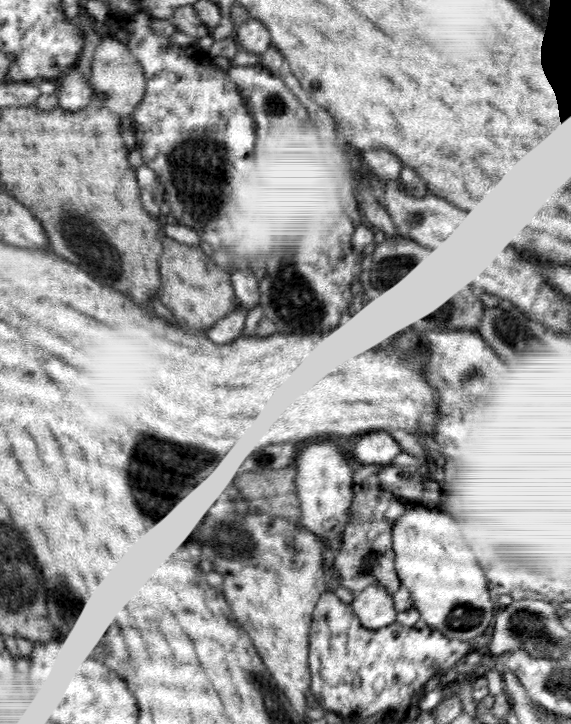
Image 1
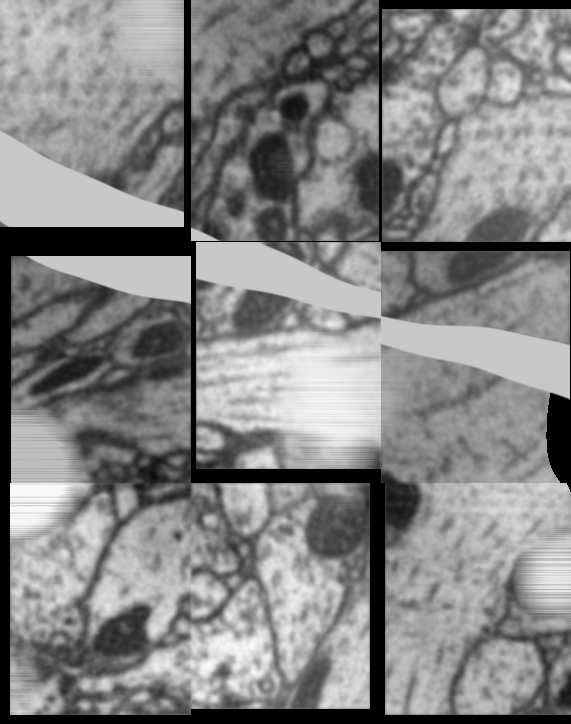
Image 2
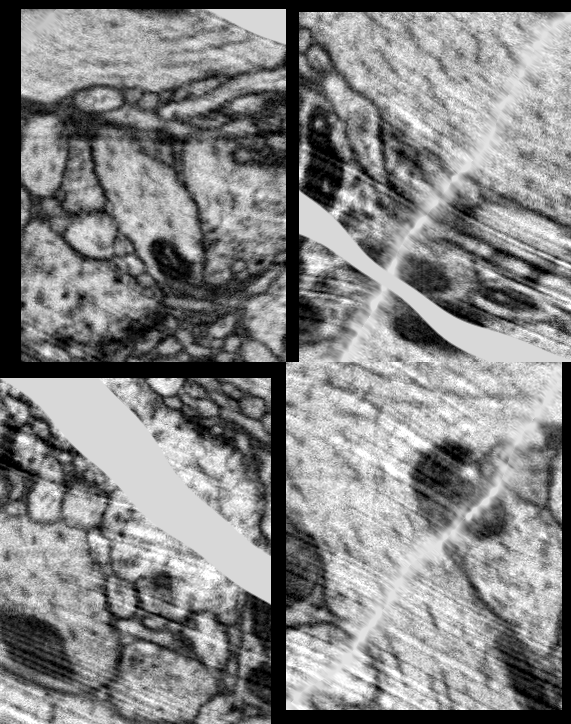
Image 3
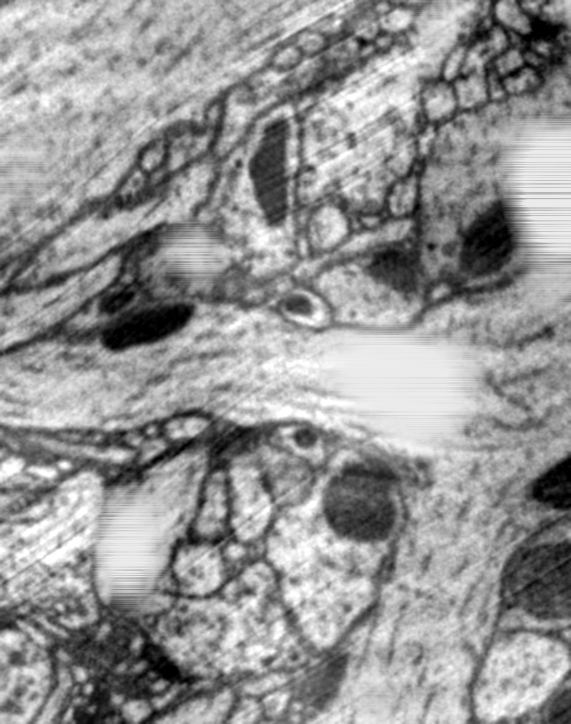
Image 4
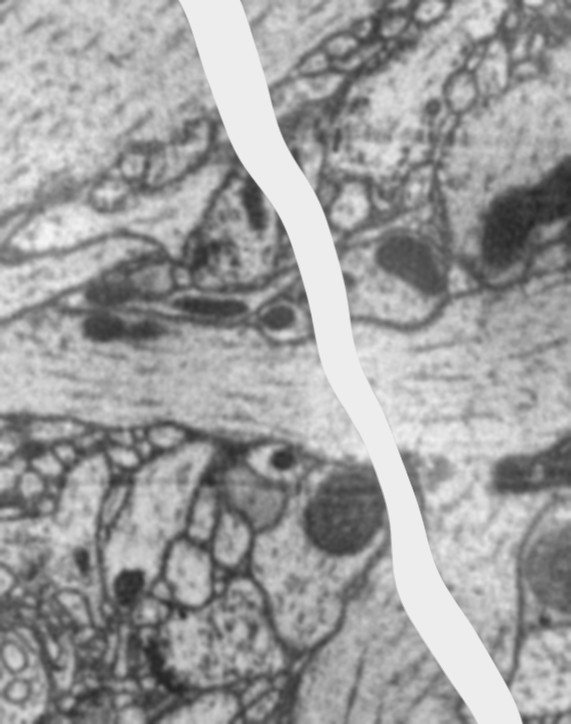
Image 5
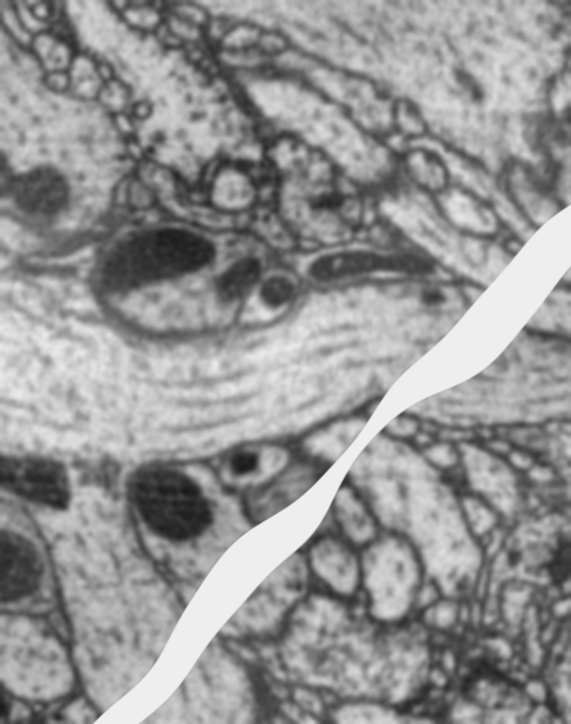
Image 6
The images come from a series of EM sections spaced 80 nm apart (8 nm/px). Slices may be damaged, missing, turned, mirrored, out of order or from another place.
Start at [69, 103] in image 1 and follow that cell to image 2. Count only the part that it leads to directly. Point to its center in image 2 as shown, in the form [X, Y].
[505, 79]

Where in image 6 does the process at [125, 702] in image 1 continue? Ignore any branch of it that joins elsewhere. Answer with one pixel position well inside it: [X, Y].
[23, 652]

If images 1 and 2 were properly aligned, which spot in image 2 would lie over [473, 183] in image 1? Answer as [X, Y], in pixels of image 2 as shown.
[97, 156]

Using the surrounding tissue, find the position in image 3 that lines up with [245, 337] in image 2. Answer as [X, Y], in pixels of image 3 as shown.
[320, 350]

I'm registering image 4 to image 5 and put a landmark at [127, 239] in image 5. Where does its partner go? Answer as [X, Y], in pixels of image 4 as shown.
[148, 229]

